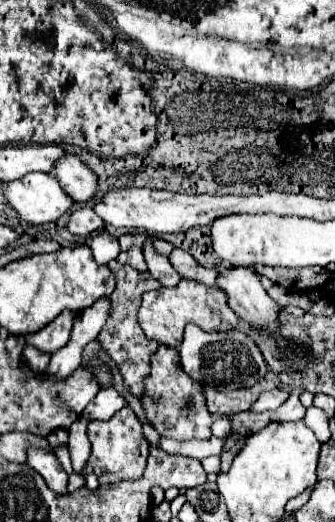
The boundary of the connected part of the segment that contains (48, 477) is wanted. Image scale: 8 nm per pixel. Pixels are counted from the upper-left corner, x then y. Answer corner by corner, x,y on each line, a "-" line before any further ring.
30,448
28,450
28,466
32,466
48,484
52,492
58,496
68,492
68,474
56,460
52,450
42,450
42,448

